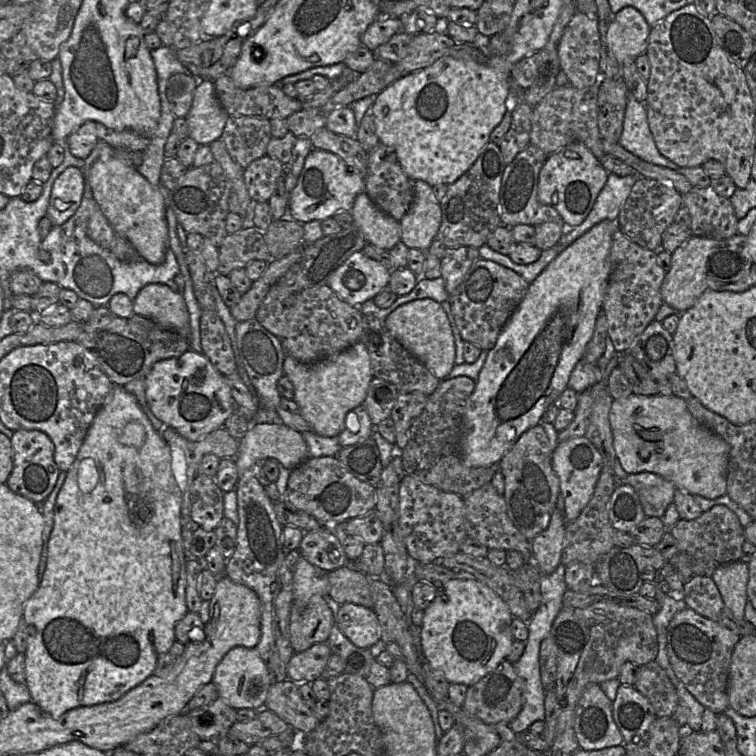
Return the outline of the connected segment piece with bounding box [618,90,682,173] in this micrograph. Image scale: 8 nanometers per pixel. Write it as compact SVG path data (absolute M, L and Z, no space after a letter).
M629 90L623 130L618 143L646 162L667 167L679 173L682 169L659 152L648 124L645 103L637 101Z

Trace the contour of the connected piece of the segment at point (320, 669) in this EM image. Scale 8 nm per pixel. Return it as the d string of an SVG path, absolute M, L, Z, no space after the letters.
M317 643L303 652L295 652L287 665L288 679L300 684L321 678L331 654L327 643Z

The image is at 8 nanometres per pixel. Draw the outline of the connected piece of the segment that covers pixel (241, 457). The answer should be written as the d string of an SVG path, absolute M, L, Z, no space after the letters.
M262 423L252 425L244 437L239 440L238 452L233 459L238 471L238 479L244 472L253 472L267 458L276 459L289 470L295 469L306 459L310 458L309 450L301 432L281 424Z

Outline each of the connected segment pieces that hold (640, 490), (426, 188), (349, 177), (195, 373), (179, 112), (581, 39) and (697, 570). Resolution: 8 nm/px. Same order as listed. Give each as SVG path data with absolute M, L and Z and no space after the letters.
M640 472L617 481L633 487L646 517L662 519L667 507L674 501L676 487L658 474Z
M423 180L415 181L413 203L399 222L401 241L409 249L426 252L438 234L441 221L441 206L433 193L433 187Z
M313 149L306 157L297 184L289 196L287 216L305 224L325 220L339 211L350 212L357 195L365 190L365 178L354 173L343 159L334 153Z
M191 349L180 357L156 362L144 382L146 400L154 416L189 441L200 440L223 427L225 420L236 413L237 405L226 377L205 355Z
M183 73L174 74L169 78L166 96L176 118L188 115L199 81L198 78Z
M576 11L559 41L558 56L569 85L578 89L599 85L602 73L597 17Z
M715 505L694 520L679 519L668 532L676 539L678 550L688 555L693 574L705 577L711 577L721 565L740 560L746 540L737 515L724 505Z

